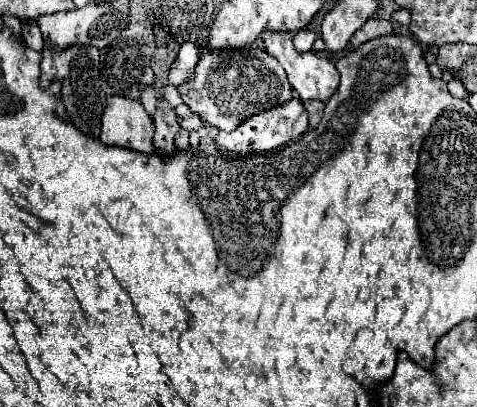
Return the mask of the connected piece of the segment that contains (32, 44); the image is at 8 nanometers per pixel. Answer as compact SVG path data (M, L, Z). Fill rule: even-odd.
M25 20L21 24L22 37L27 46L40 52L44 46L44 39L37 25L37 21Z

